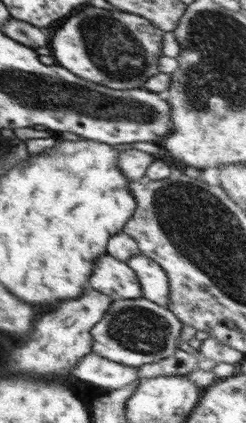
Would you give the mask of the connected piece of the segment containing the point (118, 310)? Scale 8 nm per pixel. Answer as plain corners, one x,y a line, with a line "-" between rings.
146,298
113,300
103,320
91,328
92,352
124,366
141,367
175,355
182,322
169,310

